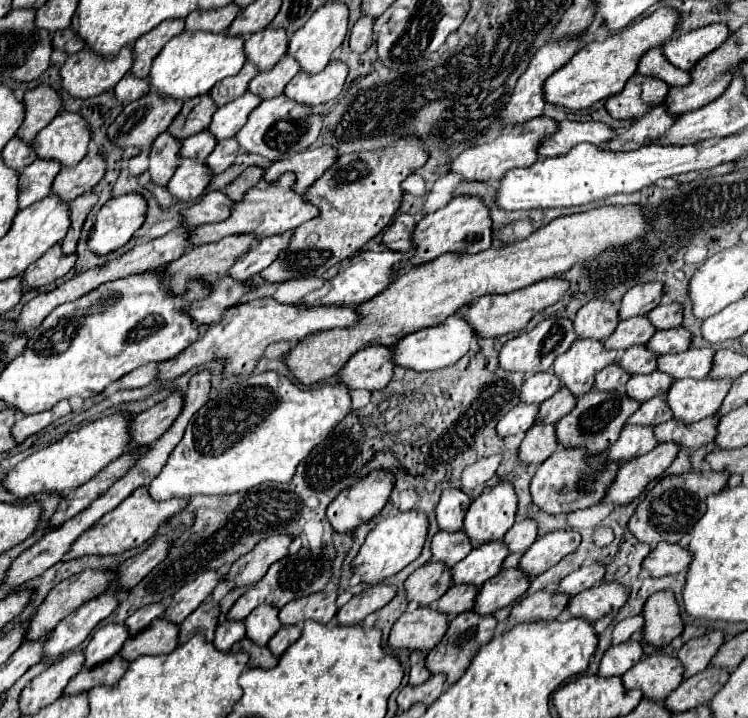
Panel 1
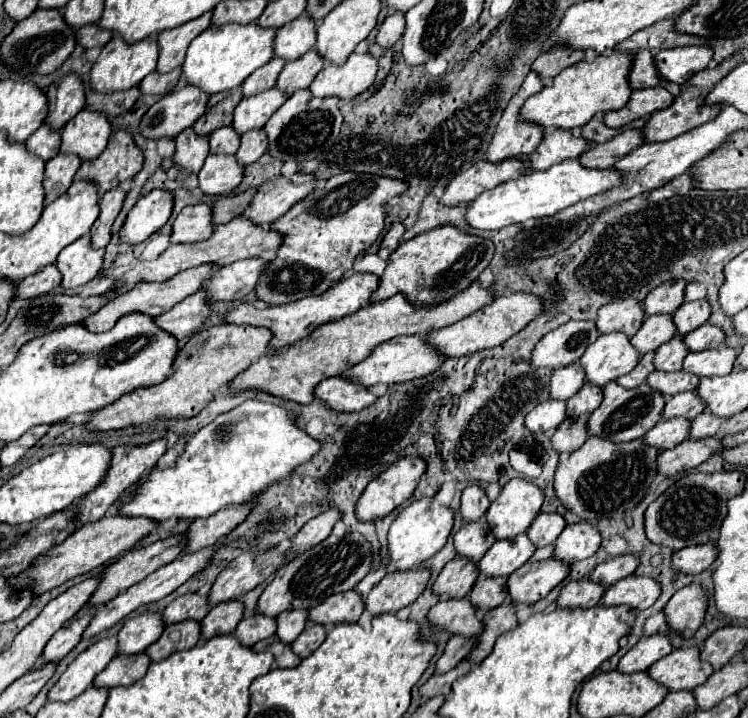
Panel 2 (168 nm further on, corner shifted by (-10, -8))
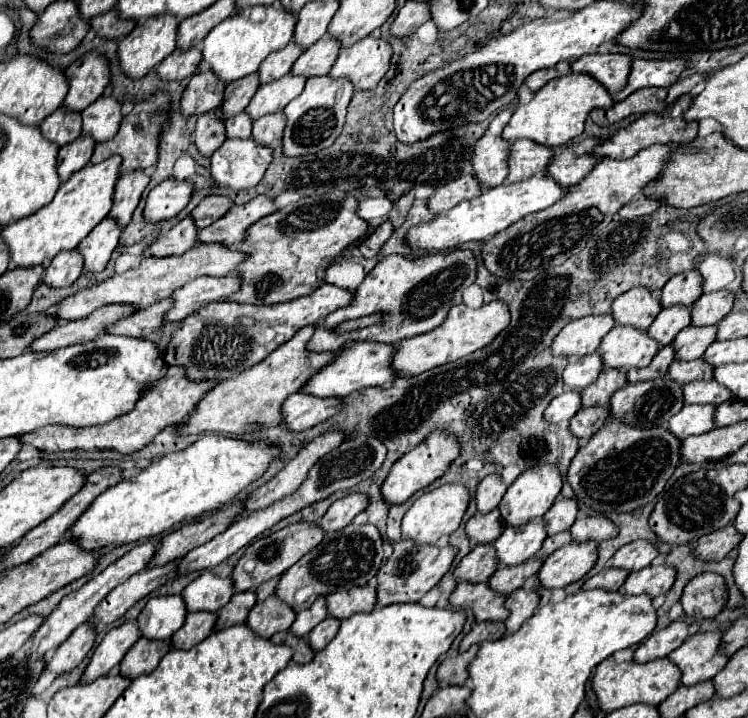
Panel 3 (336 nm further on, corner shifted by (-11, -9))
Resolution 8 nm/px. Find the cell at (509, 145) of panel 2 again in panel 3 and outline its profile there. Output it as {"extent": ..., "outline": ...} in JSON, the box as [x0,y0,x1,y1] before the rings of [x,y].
{"extent":[473,107,513,189],"outline":[[[505,107],[489,125],[485,135],[475,143],[473,157],[473,173],[479,181],[483,181],[483,189],[501,185],[507,177],[507,159],[511,151],[511,141],[501,137],[503,127],[513,115],[513,107]]]}

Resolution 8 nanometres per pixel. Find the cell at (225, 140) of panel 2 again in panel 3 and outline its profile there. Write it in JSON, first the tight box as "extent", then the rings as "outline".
{"extent":[225,113,253,139],"outline":[[[239,113],[231,119],[227,119],[225,121],[227,139],[249,139],[251,137],[251,125],[253,125],[253,121],[245,113]]]}

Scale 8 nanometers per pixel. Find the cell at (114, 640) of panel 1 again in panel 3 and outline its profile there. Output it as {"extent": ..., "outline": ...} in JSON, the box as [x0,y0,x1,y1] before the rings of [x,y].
{"extent":[137,595,187,641],"outline":[[[181,595],[153,597],[137,617],[137,627],[141,631],[141,637],[149,641],[163,641],[183,625],[185,615],[187,611]]]}

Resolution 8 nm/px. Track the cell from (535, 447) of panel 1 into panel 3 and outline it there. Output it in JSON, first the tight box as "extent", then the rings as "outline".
{"extent":[569,405,607,441],"outline":[[[607,405],[605,407],[589,407],[589,409],[579,409],[573,419],[569,421],[569,431],[577,437],[587,441],[593,437],[603,423],[607,421]]]}

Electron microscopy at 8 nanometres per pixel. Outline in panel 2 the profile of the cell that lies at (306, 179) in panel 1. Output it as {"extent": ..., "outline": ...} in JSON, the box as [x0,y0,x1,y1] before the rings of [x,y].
{"extent":[246,174,316,226],"outline":[[[292,174],[292,176],[278,176],[270,182],[266,182],[254,196],[254,200],[248,204],[246,216],[258,226],[268,226],[274,220],[278,220],[282,214],[286,214],[298,200],[308,196],[312,192],[316,178],[310,174]]]}

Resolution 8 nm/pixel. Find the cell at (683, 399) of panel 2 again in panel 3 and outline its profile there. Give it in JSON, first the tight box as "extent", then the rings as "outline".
{"extent":[683,381,731,405],"outline":[[[693,381],[683,387],[685,405],[721,405],[729,397],[731,393],[727,393],[727,389],[723,389],[717,381]]]}

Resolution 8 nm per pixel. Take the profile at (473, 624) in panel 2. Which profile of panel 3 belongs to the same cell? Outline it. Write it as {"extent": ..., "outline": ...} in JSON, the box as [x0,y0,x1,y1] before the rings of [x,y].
{"extent":[449,583,507,623],"outline":[[[459,583],[449,597],[449,603],[459,609],[469,609],[477,623],[481,621],[505,621],[507,609],[503,607],[505,597],[491,591],[487,583]]]}

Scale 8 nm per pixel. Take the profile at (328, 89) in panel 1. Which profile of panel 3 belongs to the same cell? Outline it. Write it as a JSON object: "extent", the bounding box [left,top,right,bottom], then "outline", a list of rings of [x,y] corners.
{"extent":[329,37,391,91],"outline":[[[365,37],[355,45],[341,49],[329,73],[331,79],[347,79],[355,91],[375,89],[389,69],[391,47],[383,39]]]}

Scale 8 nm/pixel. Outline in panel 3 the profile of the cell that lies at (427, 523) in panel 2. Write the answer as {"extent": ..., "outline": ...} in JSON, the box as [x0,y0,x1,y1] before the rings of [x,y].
{"extent":[401,483,469,545],"outline":[[[457,483],[427,491],[419,499],[415,499],[413,505],[407,509],[401,523],[401,533],[405,539],[411,539],[417,545],[437,545],[445,541],[445,537],[449,537],[459,527],[467,503],[469,503],[469,491]]]}

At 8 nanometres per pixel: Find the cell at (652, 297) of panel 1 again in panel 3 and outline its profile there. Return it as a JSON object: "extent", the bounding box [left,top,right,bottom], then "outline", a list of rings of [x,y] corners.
{"extent":[661,271,701,307],"outline":[[[685,271],[673,275],[661,289],[661,307],[685,305],[691,307],[701,295],[701,275],[697,271]]]}

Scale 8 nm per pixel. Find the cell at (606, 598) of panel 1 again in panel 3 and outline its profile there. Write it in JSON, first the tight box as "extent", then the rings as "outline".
{"extent":[621,565,675,597],"outline":[[[647,565],[641,571],[633,571],[621,593],[625,595],[649,595],[649,597],[659,597],[665,595],[675,581],[675,569],[667,565]]]}

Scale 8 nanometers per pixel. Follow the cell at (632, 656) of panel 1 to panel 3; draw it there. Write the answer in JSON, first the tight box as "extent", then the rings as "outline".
{"extent":[633,621,687,663],"outline":[[[673,621],[669,627],[649,635],[633,653],[633,661],[637,663],[649,663],[661,657],[667,657],[673,649],[677,649],[687,639],[687,623]]]}

